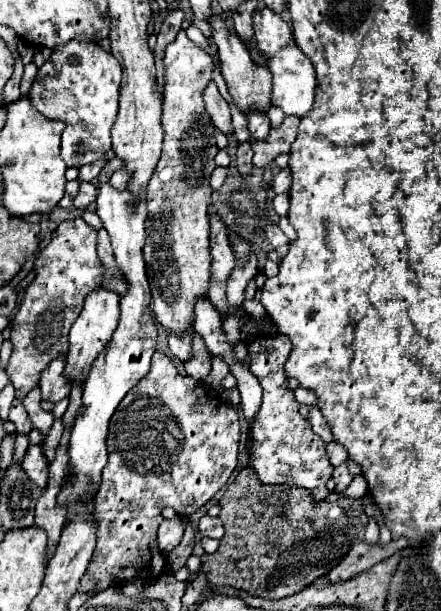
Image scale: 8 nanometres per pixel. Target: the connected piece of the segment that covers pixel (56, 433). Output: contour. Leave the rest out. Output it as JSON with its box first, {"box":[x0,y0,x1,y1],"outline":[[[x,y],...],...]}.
{"box":[42,419,64,461],"outline":[[[56,419],[56,421],[54,421],[54,425],[50,427],[50,433],[48,433],[48,435],[46,435],[46,439],[44,439],[44,445],[42,445],[44,455],[46,455],[46,459],[48,459],[48,461],[52,461],[52,459],[54,459],[56,449],[58,449],[60,439],[62,439],[62,433],[64,433],[64,421],[62,421],[62,419]]]}

